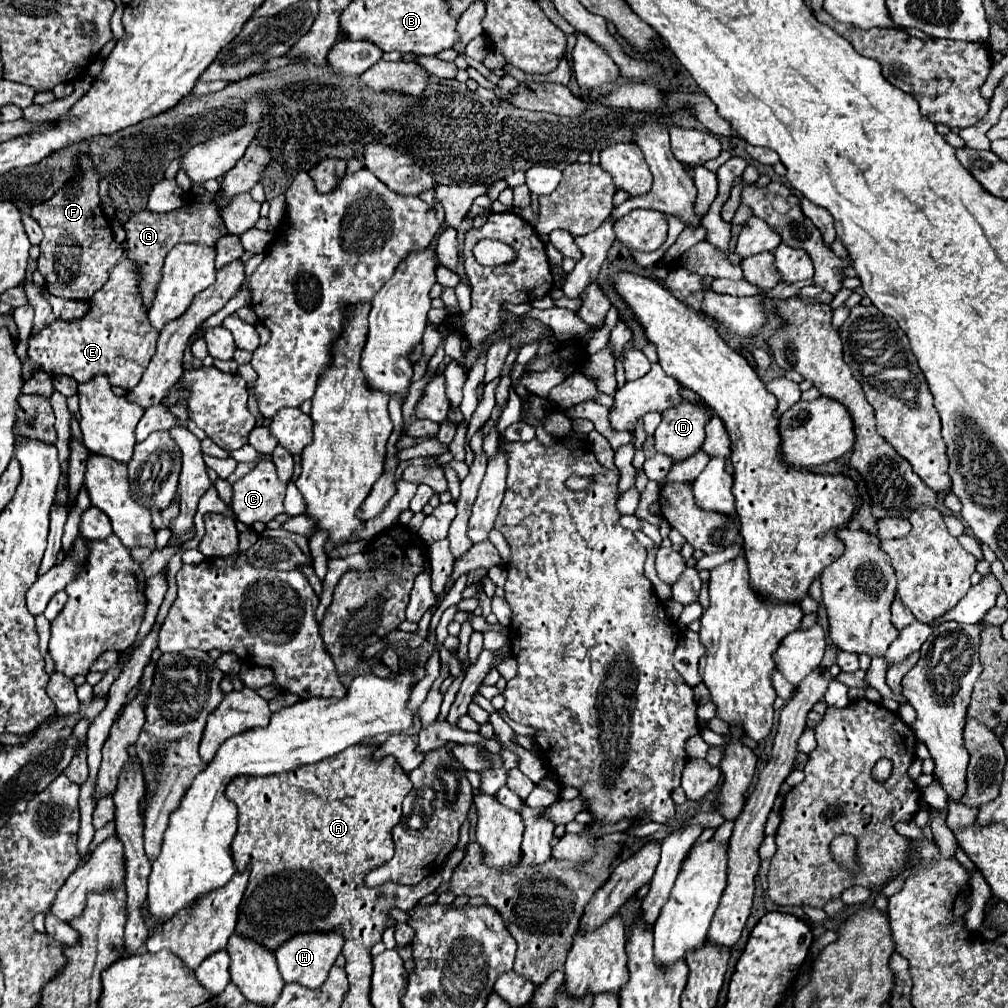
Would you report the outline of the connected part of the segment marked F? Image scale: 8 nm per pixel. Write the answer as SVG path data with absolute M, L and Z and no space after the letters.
M81 157L79 179L71 187L55 193L47 203L39 203L31 209L31 217L37 219L45 237L41 241L41 255L37 269L45 277L47 291L55 297L71 301L87 301L109 279L109 269L123 257L123 247L111 243L109 219L101 209L99 177L91 167L91 159Z

